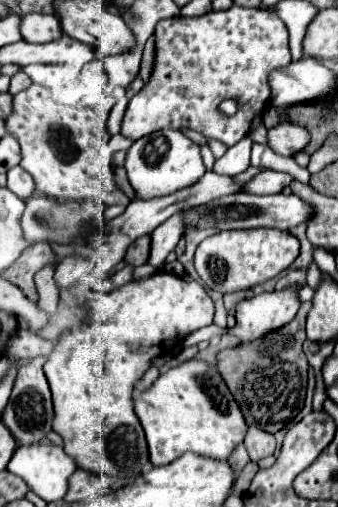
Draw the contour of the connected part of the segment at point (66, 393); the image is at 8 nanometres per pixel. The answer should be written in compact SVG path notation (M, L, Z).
M157 271L145 281L131 281L107 295L87 291L83 297L83 303L89 307L87 321L77 329L63 333L45 363L55 411L51 427L61 435L67 455L75 459L79 469L107 477L135 479L149 469L149 449L143 427L133 411L133 383L149 369L151 359L161 355L165 347L177 345L189 333L213 323L213 301L197 281L183 281L167 271Z

